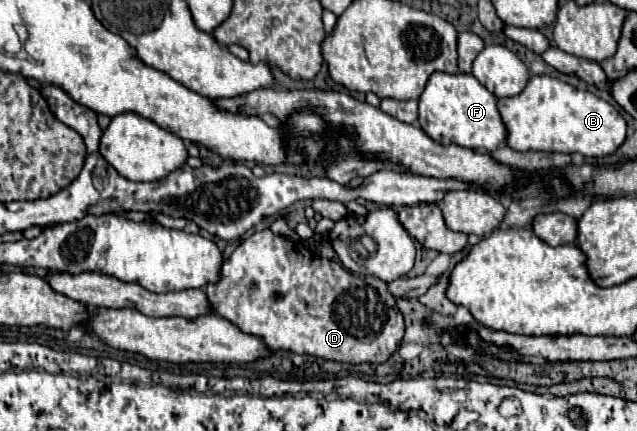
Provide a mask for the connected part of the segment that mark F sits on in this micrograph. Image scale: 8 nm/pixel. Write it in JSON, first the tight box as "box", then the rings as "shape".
{"box":[418,73,508,151],"shape":[[[434,73],[418,99],[418,121],[426,135],[442,145],[460,145],[474,151],[496,151],[506,143],[508,129],[498,111],[498,99],[474,75]]]}

